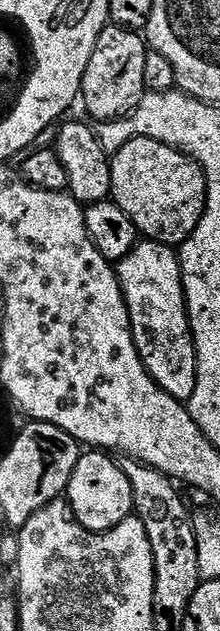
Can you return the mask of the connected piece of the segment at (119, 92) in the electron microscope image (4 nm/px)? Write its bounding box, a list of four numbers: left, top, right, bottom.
[79,24,146,123]

